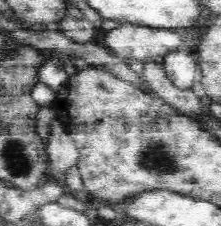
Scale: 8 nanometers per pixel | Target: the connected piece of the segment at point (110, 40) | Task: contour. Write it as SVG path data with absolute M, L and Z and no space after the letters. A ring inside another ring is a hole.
M118 22L116 28L103 30L102 40L116 56L141 61L146 56L160 59L168 50L181 44L181 36L176 30L140 26L132 22Z

